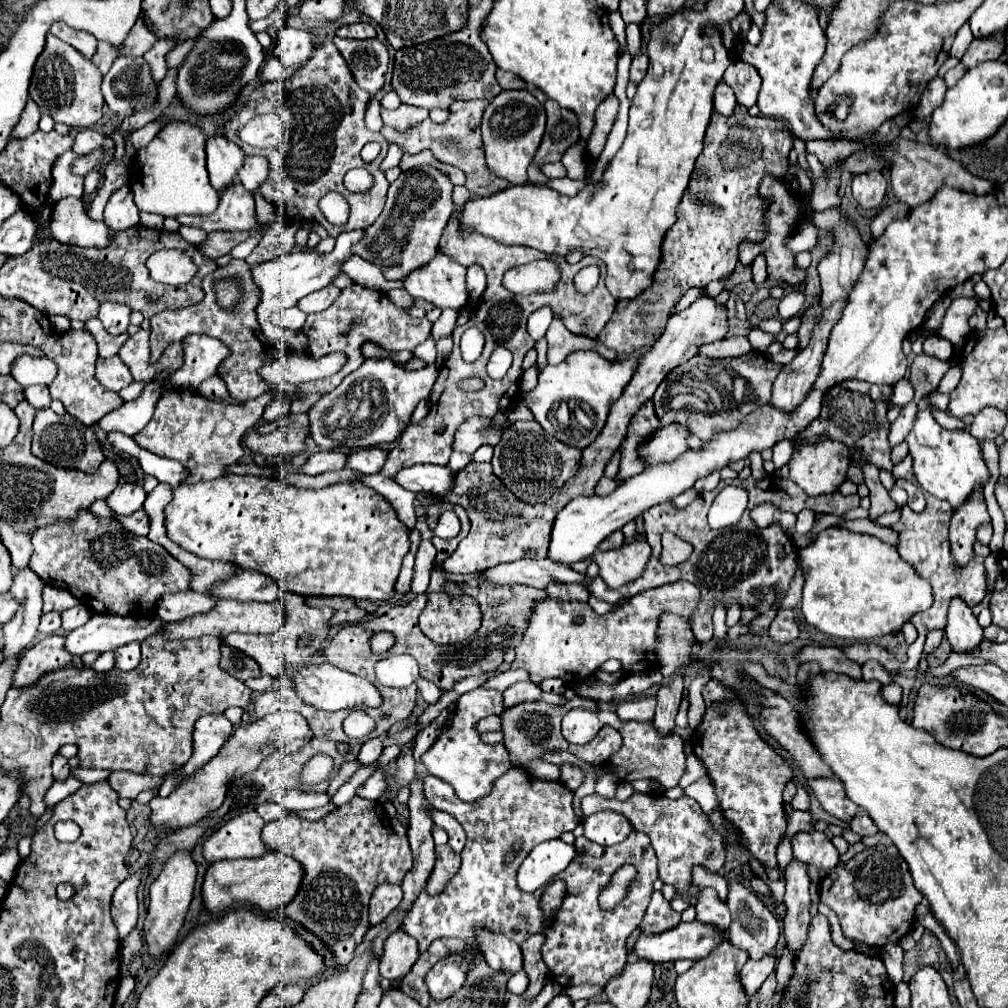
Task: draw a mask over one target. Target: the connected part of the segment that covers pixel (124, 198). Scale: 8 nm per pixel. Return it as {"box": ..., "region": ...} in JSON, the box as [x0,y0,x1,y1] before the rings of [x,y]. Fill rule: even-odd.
{"box":[105,186,139,232],"region":[[[123,186],[119,188],[107,202],[105,206],[105,224],[113,232],[123,232],[139,224],[139,210],[133,202],[131,188]]]}

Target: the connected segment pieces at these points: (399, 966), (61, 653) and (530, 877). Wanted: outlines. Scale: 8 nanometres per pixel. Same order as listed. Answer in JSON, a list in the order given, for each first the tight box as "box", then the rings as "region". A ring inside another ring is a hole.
[{"box":[379,930,419,982],"region":[[[397,930],[385,940],[383,956],[379,962],[379,974],[391,982],[399,980],[409,974],[417,958],[419,958],[419,948],[415,938]]]},{"box":[15,634,71,686],"region":[[[53,634],[51,638],[43,638],[33,648],[23,652],[19,658],[19,668],[15,672],[15,686],[27,686],[39,680],[39,676],[65,668],[71,662],[71,654],[65,650],[65,638]]]},{"box":[517,839,577,892],"region":[[[561,839],[549,840],[535,846],[517,872],[517,882],[523,892],[535,892],[551,876],[563,872],[577,855],[574,845]]]}]

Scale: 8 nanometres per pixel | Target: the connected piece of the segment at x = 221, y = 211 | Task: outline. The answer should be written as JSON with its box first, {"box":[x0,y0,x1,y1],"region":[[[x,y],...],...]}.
{"box":[177,182,255,232],"region":[[[233,182],[219,196],[219,206],[207,216],[177,216],[179,224],[203,228],[207,232],[223,230],[235,232],[245,228],[255,228],[255,204],[253,194],[243,188],[241,182]]]}

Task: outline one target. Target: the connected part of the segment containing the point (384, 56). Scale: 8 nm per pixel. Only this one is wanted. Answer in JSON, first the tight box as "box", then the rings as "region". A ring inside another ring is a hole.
{"box":[333,36,389,96],"region":[[[335,36],[333,42],[339,48],[341,56],[345,58],[351,76],[359,84],[359,88],[375,96],[385,84],[385,74],[389,64],[387,48],[377,38],[345,40]]]}

